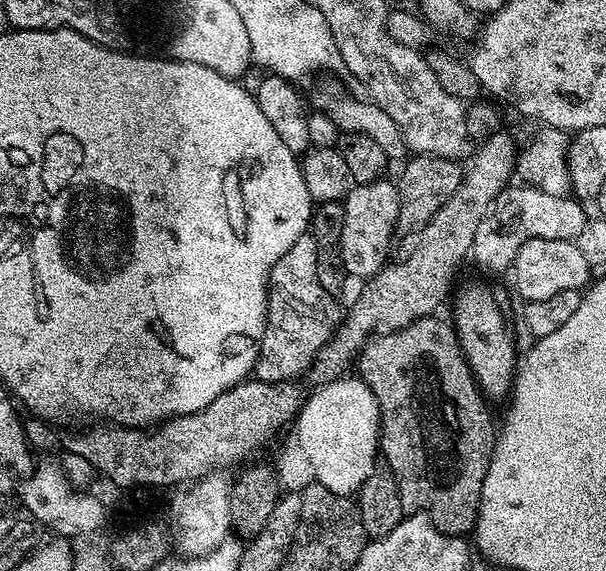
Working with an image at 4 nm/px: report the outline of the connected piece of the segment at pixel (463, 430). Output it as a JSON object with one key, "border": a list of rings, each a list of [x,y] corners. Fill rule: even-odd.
{"border":[[[440,317],[420,318],[407,328],[396,330],[394,334],[379,334],[361,347],[361,353],[355,359],[356,373],[371,388],[377,397],[377,407],[381,409],[381,437],[379,454],[386,462],[388,473],[397,482],[397,491],[401,497],[401,508],[405,512],[416,512],[420,506],[429,506],[425,517],[433,523],[439,532],[454,536],[465,536],[477,525],[477,509],[481,503],[483,480],[487,476],[489,456],[493,452],[495,426],[489,415],[487,399],[477,386],[473,373],[457,343],[454,327],[448,321],[440,322]],[[417,360],[427,360],[428,366],[411,366]],[[421,438],[429,442],[429,478],[421,482],[421,486],[405,486],[405,454],[409,454],[409,446],[421,446]]]}

